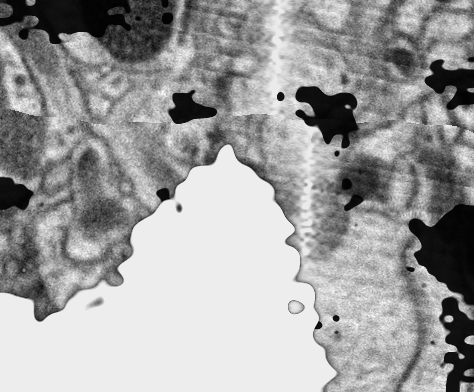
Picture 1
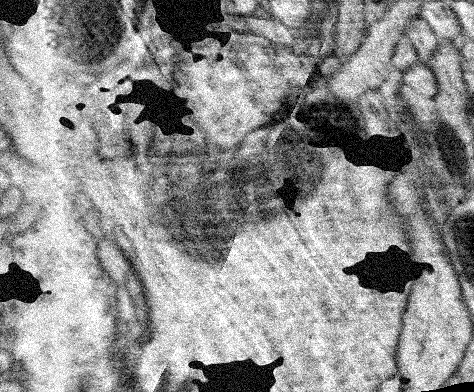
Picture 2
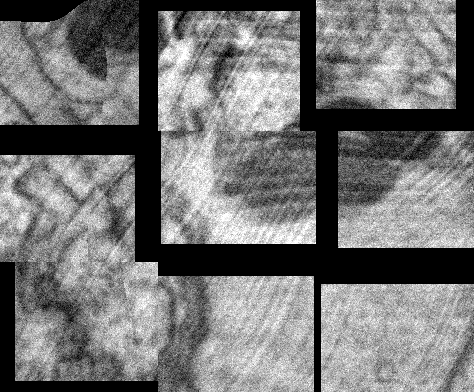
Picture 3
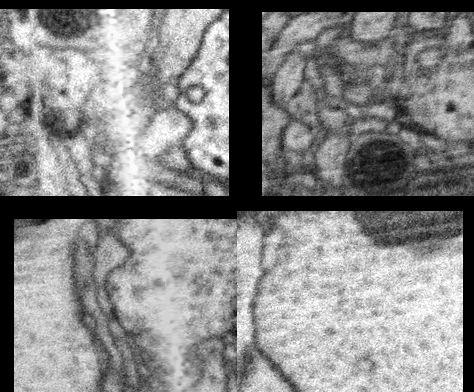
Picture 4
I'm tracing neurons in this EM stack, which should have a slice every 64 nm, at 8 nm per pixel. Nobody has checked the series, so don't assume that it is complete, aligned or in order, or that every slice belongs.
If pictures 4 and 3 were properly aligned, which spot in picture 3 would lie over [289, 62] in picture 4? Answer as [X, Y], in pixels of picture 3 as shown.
[417, 10]

